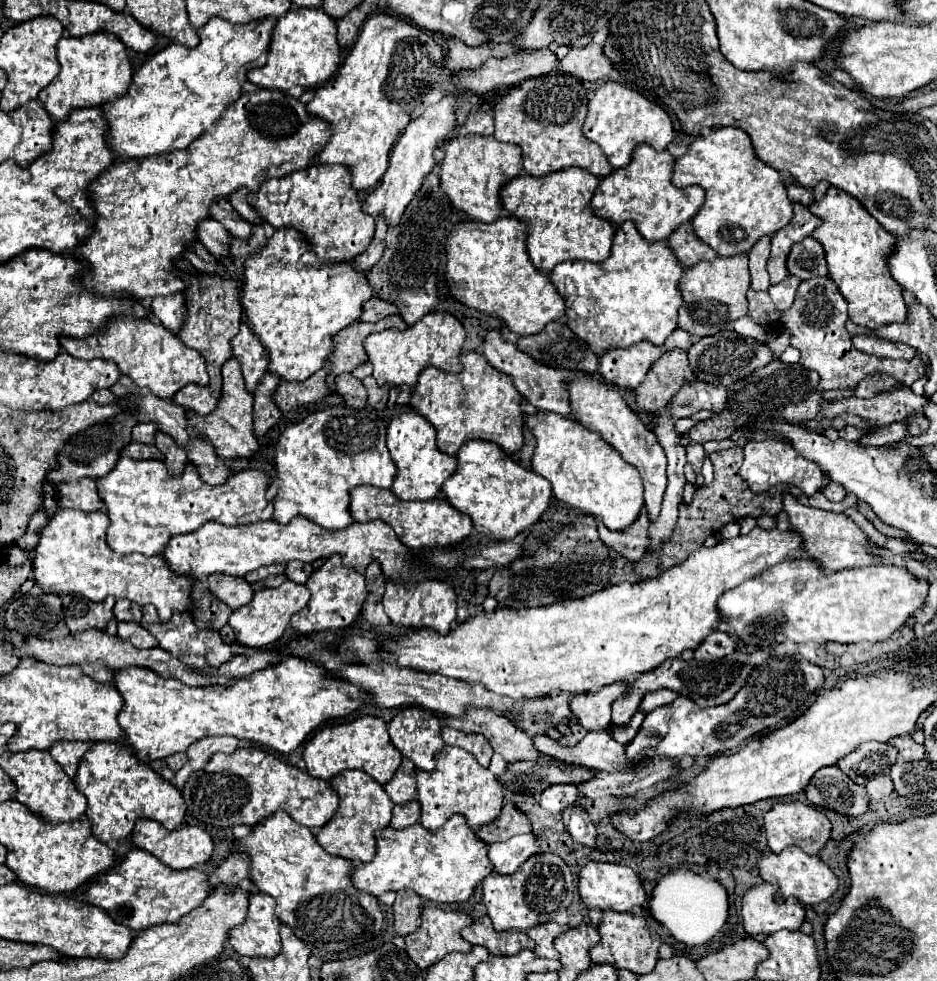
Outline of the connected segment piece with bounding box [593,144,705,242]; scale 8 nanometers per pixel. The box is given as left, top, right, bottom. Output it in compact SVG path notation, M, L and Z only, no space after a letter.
M647 144L635 148L631 162L623 168L615 168L609 176L601 178L595 194L593 194L593 212L595 216L609 220L619 226L621 222L631 220L637 226L637 232L649 240L665 240L679 226L693 218L693 214L701 208L705 192L699 186L675 188L671 184L671 168L675 158L663 150L657 152Z

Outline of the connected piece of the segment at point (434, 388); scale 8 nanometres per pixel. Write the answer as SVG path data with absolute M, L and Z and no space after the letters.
M477 352L461 354L463 370L459 374L445 374L437 368L425 368L419 374L417 386L411 390L411 408L427 418L437 430L437 448L449 456L473 438L499 444L507 454L517 452L523 446L523 412L519 402L523 400L513 386L513 380L495 368Z

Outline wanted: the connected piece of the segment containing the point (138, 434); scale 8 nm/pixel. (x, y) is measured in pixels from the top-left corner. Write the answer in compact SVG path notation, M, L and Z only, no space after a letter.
M141 422L137 428L133 428L133 440L135 442L143 442L143 444L155 444L155 434L157 434L157 426L155 424L145 424Z

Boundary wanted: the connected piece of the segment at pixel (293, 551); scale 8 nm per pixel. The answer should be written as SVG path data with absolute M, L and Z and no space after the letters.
M297 516L285 526L273 520L255 522L247 526L221 526L217 522L207 522L205 526L201 526L201 530L171 538L165 550L161 552L161 558L177 576L203 578L215 572L245 576L247 572L257 570L261 566L289 560L315 562L317 558L329 558L333 554L339 554L343 558L343 564L353 570L365 572L365 568L373 560L377 560L387 578L409 580L411 554L417 552L411 552L407 550L407 546L401 546L401 542L395 538L393 528L381 520L373 520L367 524L353 522L343 530L323 530L307 518Z

